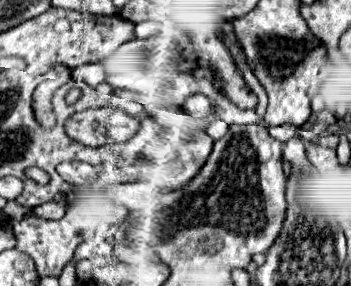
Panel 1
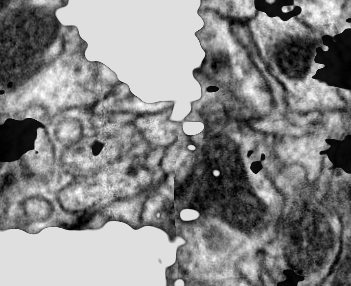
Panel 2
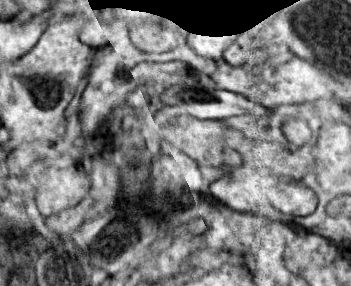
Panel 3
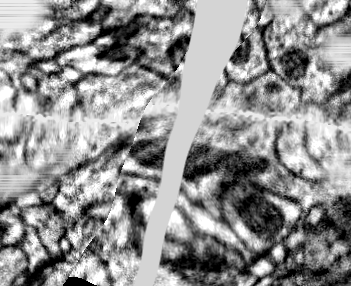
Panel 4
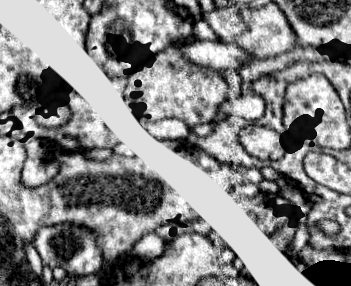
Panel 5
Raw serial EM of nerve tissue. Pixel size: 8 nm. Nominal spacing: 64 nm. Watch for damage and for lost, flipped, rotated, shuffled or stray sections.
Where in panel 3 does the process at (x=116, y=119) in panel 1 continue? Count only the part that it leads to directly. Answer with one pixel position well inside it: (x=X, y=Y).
(x=274, y=157)

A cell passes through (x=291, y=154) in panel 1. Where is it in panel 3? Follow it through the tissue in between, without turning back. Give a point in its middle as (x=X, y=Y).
(x=63, y=274)

